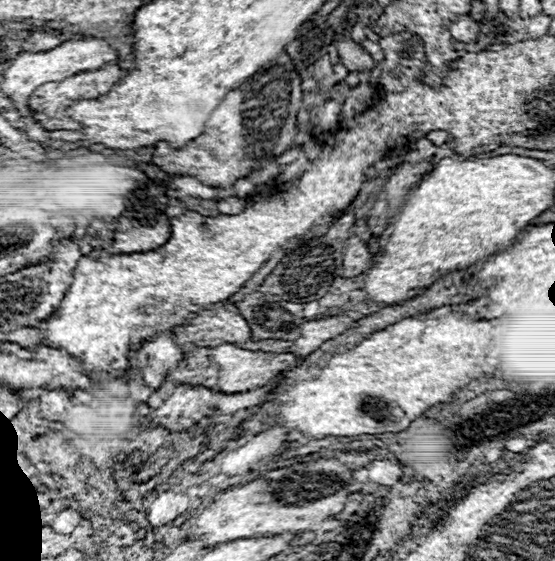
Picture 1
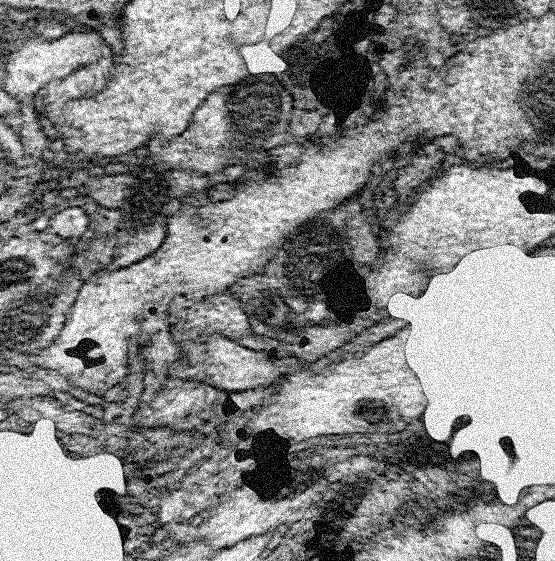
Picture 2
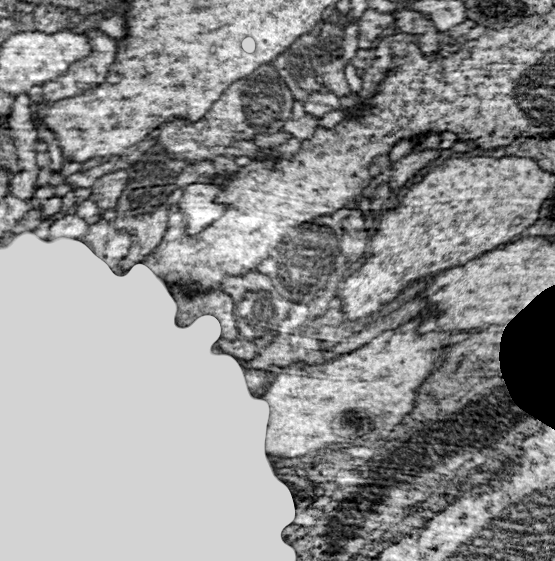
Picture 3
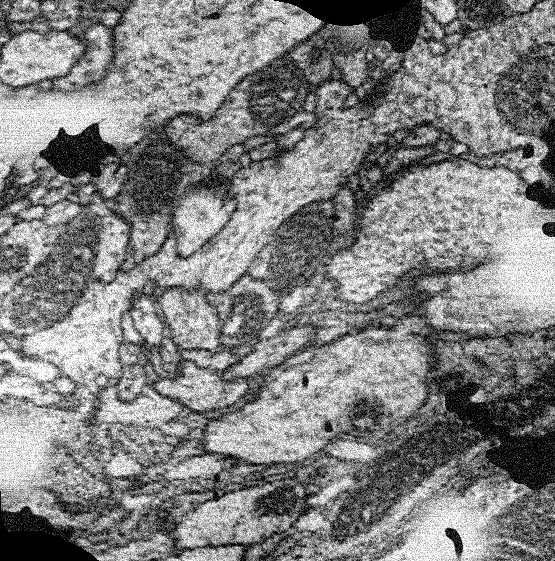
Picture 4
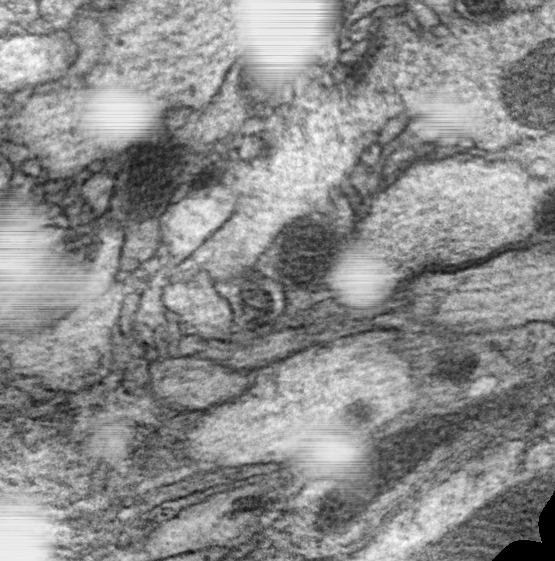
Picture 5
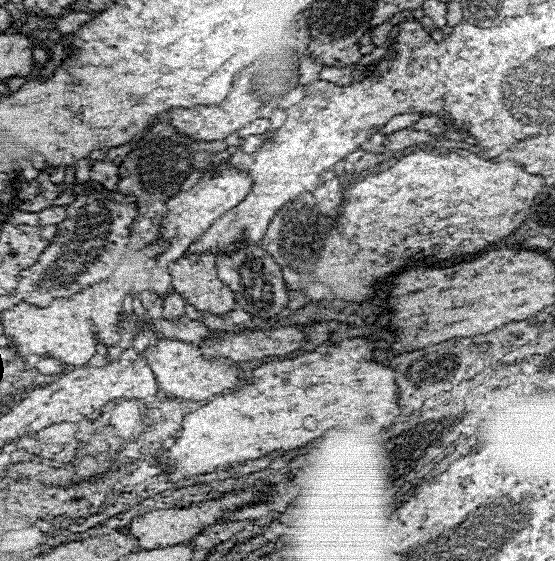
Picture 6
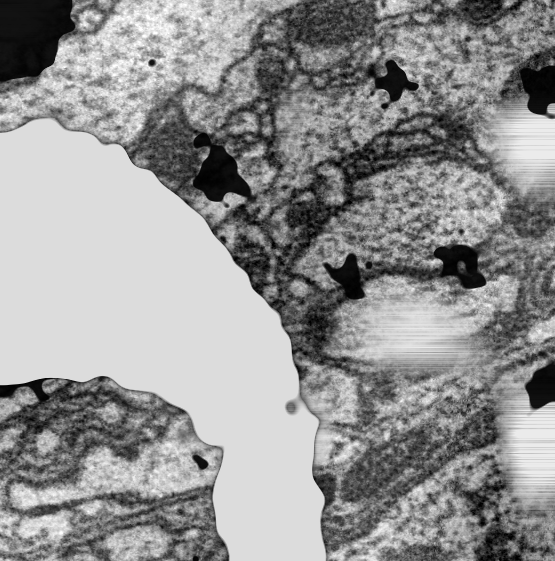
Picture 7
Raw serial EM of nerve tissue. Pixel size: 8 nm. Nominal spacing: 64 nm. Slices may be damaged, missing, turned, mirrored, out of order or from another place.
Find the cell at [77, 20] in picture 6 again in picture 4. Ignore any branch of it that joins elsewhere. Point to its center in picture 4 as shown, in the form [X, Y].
[97, 37]

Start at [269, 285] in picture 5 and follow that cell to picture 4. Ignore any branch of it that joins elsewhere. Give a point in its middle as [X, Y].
[262, 309]

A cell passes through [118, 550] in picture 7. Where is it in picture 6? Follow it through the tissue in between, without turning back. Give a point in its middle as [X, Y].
[158, 529]

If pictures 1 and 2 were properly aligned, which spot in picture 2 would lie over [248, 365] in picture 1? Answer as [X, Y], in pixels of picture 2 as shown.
[252, 364]

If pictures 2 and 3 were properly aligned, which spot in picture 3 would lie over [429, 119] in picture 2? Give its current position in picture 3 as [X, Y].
[423, 119]

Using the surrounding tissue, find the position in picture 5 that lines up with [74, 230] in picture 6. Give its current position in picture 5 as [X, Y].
[62, 253]

